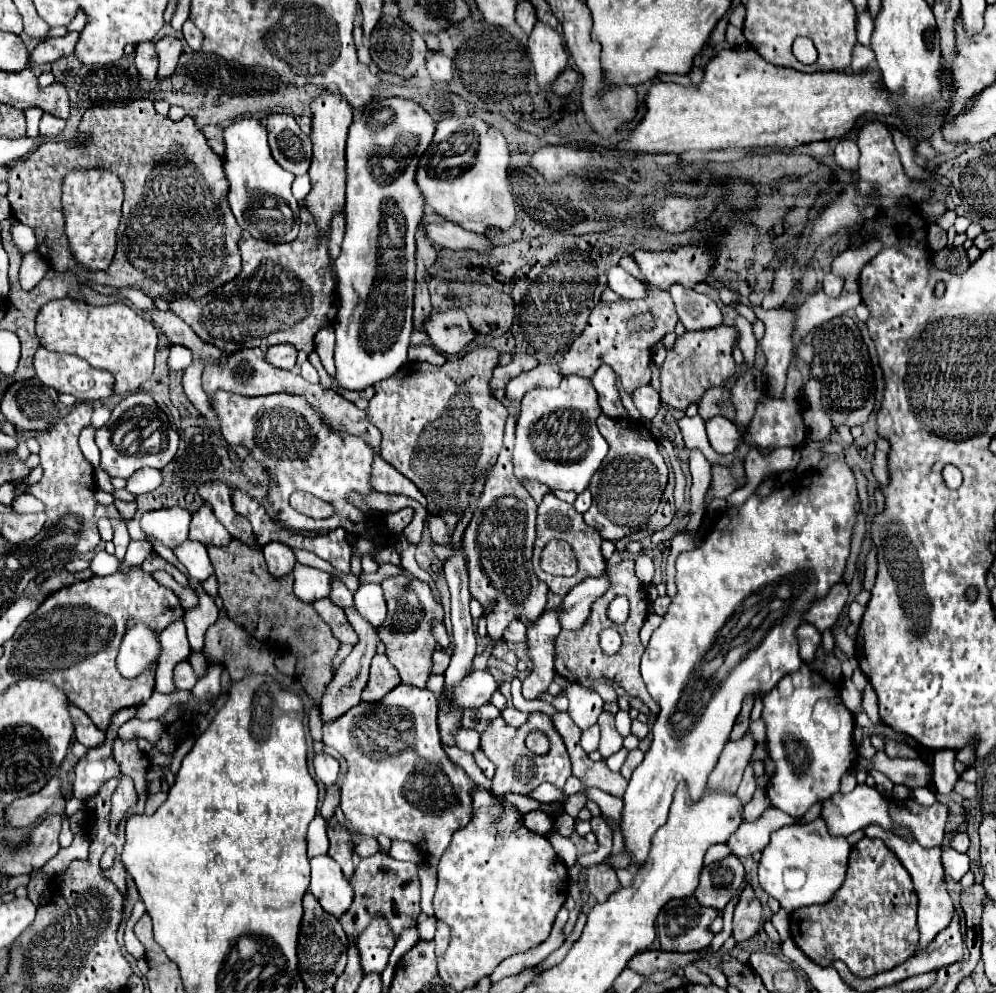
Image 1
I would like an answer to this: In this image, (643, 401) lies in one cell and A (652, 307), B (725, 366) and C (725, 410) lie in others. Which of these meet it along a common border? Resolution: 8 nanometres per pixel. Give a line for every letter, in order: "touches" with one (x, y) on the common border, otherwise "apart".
A: touches (639, 386)
B: touches (660, 399)
C: apart

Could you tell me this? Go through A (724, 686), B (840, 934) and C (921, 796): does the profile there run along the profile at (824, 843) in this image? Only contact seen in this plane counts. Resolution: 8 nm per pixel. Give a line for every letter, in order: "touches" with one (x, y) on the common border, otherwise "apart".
A: apart
B: touches (835, 892)
C: apart

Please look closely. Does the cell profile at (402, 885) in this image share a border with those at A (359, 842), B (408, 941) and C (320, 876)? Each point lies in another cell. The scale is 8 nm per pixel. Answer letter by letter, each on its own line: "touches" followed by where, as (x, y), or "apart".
A: touches (371, 855)
B: touches (405, 930)
C: touches (351, 899)

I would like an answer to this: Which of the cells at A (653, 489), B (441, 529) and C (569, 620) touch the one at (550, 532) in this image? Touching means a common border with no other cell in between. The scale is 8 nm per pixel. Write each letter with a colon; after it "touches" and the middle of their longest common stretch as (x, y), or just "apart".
A: touches (592, 527)
B: apart
C: touches (583, 580)

